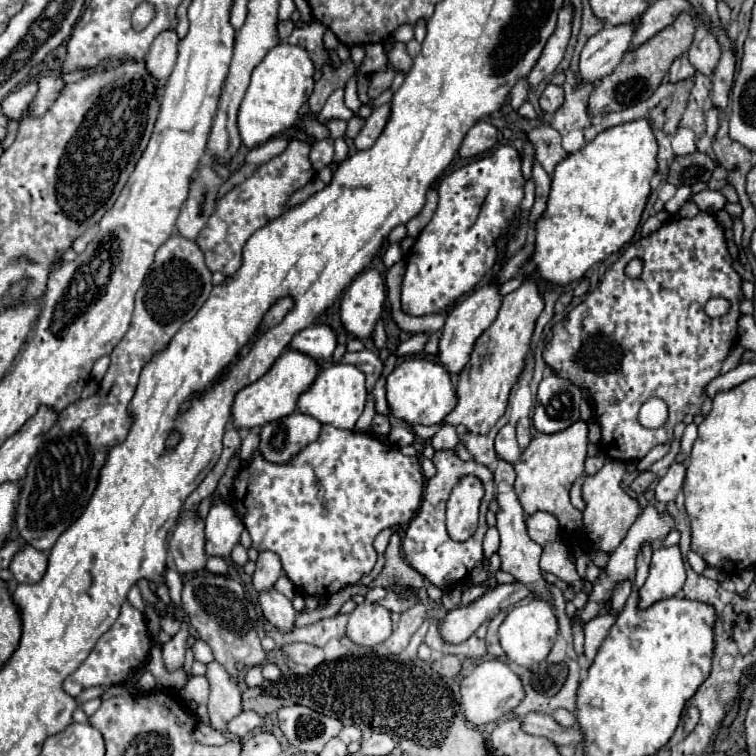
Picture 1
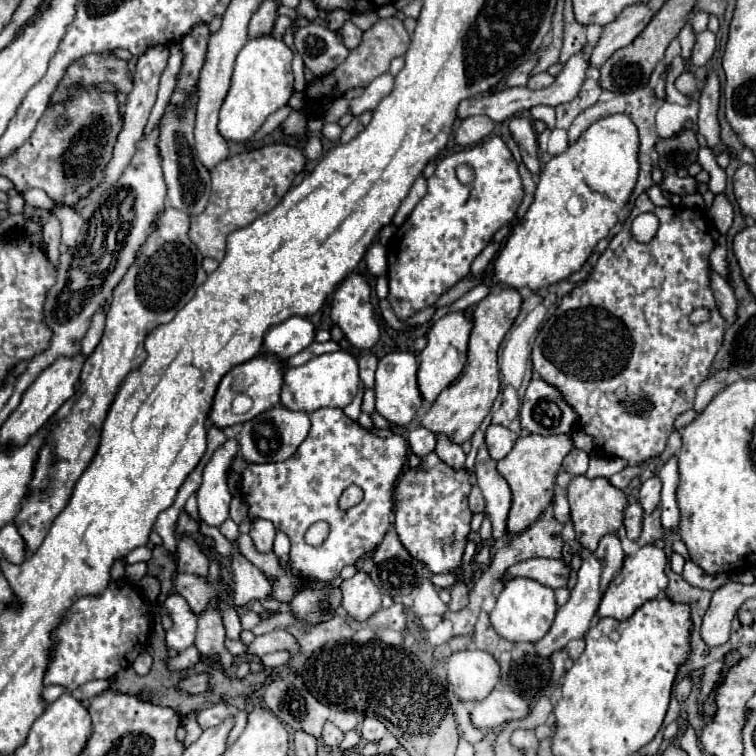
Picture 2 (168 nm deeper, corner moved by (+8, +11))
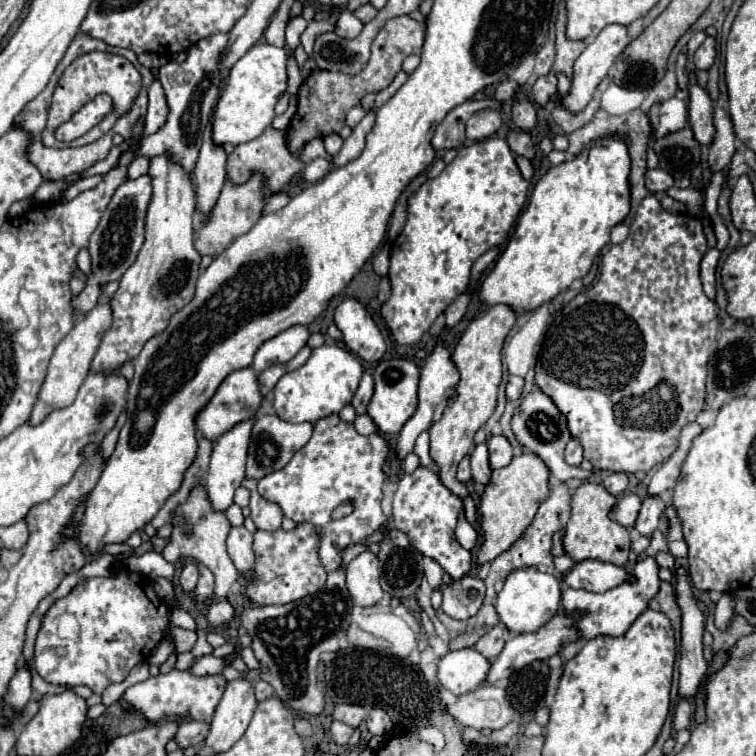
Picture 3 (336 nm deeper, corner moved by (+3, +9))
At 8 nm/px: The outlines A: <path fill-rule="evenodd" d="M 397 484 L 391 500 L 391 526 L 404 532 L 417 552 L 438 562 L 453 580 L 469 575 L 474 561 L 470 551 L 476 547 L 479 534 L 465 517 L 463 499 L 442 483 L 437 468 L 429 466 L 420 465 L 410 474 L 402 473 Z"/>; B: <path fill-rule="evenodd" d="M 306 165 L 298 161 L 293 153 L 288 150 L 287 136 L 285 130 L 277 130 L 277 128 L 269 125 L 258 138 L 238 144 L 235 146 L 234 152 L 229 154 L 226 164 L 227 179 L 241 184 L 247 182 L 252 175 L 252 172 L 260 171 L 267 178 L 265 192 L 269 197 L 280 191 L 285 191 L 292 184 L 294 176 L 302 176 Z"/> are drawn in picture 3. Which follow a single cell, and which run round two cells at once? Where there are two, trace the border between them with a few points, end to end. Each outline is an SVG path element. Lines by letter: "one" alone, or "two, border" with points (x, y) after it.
A: two, border (462, 511), (458, 516), (454, 535), (456, 540), (469, 551)
B: one

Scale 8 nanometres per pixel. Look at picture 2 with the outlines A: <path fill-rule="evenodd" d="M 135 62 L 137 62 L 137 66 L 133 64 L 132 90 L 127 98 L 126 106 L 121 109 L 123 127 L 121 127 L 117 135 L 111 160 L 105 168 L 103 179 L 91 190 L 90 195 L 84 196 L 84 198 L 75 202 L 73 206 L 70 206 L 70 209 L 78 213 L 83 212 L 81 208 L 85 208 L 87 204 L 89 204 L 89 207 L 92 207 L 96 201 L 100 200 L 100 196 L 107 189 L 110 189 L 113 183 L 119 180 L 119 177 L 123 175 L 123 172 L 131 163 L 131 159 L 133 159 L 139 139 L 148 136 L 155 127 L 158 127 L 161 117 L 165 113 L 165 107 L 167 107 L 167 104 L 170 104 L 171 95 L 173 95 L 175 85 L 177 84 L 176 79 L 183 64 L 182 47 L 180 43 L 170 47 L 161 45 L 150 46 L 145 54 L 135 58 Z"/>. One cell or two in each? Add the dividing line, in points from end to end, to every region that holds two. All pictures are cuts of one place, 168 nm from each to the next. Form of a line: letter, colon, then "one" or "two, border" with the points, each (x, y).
A: two, border (168, 47), (168, 60), (158, 79), (155, 101), (142, 131), (144, 135)

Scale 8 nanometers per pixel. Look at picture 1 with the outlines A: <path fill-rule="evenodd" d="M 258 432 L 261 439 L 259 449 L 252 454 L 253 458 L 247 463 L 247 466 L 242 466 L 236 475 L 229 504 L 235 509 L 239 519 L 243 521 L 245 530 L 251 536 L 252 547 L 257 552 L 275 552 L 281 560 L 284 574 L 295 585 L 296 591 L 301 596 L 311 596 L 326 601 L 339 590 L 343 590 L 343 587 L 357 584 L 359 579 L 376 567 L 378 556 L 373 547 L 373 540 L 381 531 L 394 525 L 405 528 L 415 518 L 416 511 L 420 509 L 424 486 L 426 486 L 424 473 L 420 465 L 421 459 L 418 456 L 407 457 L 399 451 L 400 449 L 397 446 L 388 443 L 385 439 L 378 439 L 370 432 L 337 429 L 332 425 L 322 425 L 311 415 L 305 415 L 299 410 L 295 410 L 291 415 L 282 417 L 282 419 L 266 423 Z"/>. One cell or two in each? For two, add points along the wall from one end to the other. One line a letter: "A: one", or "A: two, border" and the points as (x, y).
A: two, border (322, 425), (315, 440), (303, 446), (284, 462), (269, 461), (262, 456), (259, 450)

